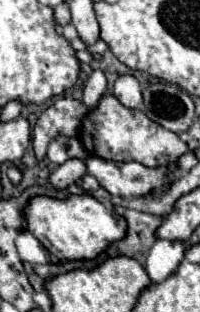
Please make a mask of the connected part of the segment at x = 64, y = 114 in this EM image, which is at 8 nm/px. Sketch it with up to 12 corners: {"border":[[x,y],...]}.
{"border":[[57,97],[37,119],[33,147],[45,157],[57,135],[75,137],[87,107],[73,97]]}

